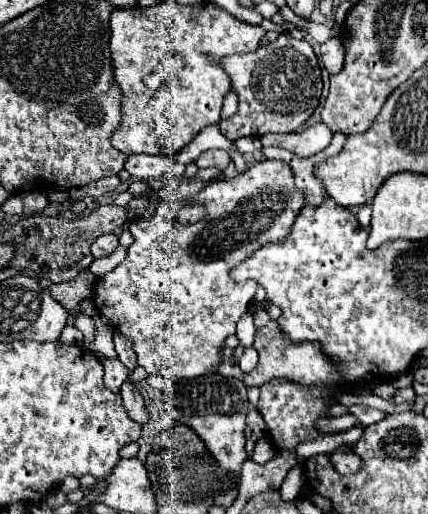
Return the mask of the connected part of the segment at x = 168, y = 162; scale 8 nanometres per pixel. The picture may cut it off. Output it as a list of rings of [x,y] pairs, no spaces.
[[[134,154],[128,156],[124,168],[132,174],[132,178],[158,178],[162,174],[166,174],[168,170],[172,169],[175,164],[172,156],[150,156],[150,154]]]

